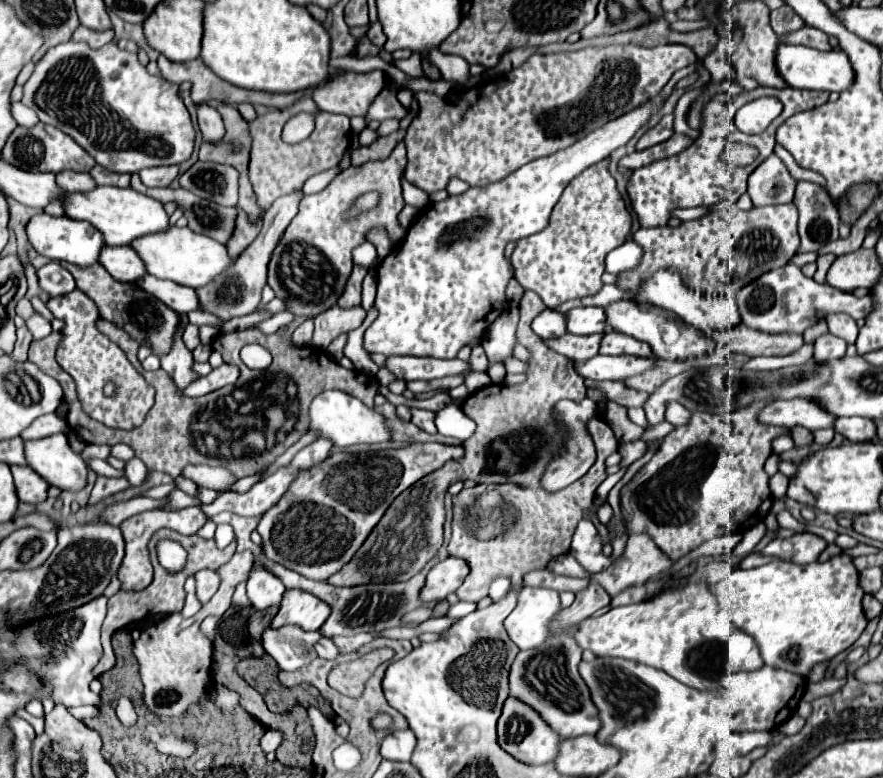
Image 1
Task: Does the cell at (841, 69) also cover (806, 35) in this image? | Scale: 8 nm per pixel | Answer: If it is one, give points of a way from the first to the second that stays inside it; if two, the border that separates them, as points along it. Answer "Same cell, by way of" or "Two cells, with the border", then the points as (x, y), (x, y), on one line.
Two cells, with the border (780, 42), (789, 45), (811, 46), (813, 49), (823, 51), (833, 50)

